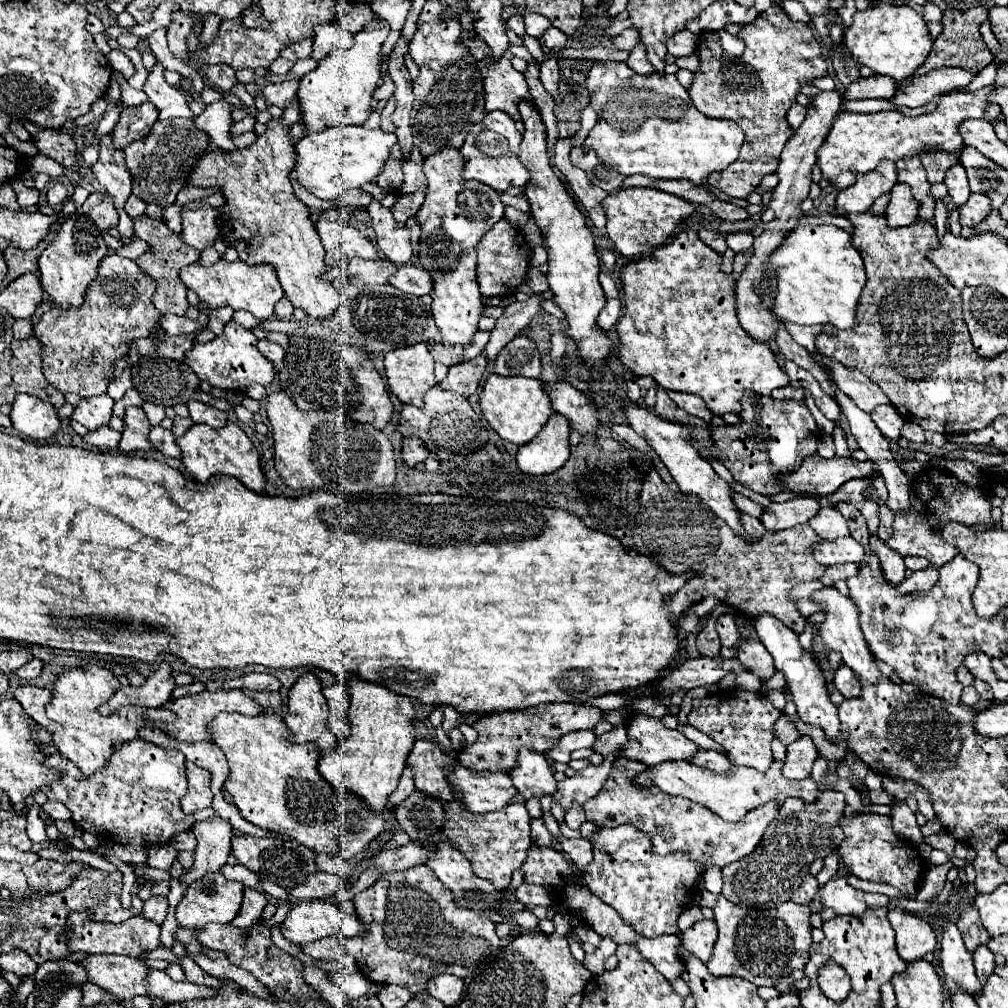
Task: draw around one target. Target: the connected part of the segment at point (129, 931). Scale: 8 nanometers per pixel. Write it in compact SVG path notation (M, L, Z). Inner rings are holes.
M89 910L81 912L71 912L67 918L65 926L65 936L67 936L67 948L69 952L87 952L87 954L125 954L125 956L141 956L147 950L155 950L159 942L159 932L161 928L153 924L151 920L145 920L143 916L129 918L119 924L111 922L95 922L91 918Z

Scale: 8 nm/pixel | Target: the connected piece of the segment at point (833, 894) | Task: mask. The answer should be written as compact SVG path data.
M833 878L829 880L819 894L823 896L823 906L829 906L835 910L835 914L853 914L859 916L859 912L865 912L867 908L875 906L887 906L889 898L883 894L869 894L863 890L857 890L847 884L845 878Z

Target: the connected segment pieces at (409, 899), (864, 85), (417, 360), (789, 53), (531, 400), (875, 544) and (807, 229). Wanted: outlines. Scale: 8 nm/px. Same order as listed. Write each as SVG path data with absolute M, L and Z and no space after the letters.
M423 864L383 874L375 886L357 894L353 902L357 918L367 926L367 932L341 942L343 948L355 958L367 980L407 988L411 996L423 992L427 980L433 976L471 976L473 970L477 972L487 966L487 960L499 950L495 948L501 946L495 924L477 912L459 906L451 890Z
M875 74L871 78L861 78L845 88L845 100L865 100L865 98L893 98L895 80Z
M425 342L387 352L383 364L389 388L403 404L421 406L425 392L437 384Z
M781 6L761 12L755 22L739 30L739 38L745 42L745 52L737 58L723 52L719 36L699 36L699 68L693 72L689 96L705 116L733 120L743 128L745 144L739 158L725 170L713 172L709 184L729 196L745 198L759 186L763 176L777 170L779 156L793 136L787 110L795 102L799 88L809 84L811 78L825 76L829 66L817 30L809 24L789 20Z
M491 374L485 380L483 390L479 394L479 408L485 416L485 420L489 422L489 426L503 440L513 442L517 446L531 442L541 432L541 428L545 426L549 416L553 414L549 398L545 398L545 392L543 392L543 382L525 378L525 376L505 378L505 376Z
M871 536L871 550L879 558L879 566L881 566L883 578L887 582L891 582L891 584L901 584L905 580L903 558L897 556L897 552L893 552L891 548L887 548L885 542L879 540L877 536Z
M797 224L765 264L765 278L755 286L761 300L771 296L771 278L775 278L775 296L771 310L795 324L833 324L837 328L855 326L859 294L865 286L865 268L861 254L851 246L851 234L837 226Z

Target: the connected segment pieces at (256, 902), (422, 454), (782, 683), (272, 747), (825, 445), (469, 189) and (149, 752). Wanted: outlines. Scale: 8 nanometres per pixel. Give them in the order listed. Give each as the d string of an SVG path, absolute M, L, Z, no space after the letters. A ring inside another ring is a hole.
M245 888L241 910L229 922L229 926L233 926L233 928L245 928L245 926L257 924L259 918L261 918L261 912L265 908L265 904L267 904L267 896L263 892L257 892L253 888Z
M417 436L403 438L403 460L409 468L413 468L419 462L425 462L427 456L429 456L429 450Z
M779 671L773 675L766 683L760 688L759 692L764 693L767 690L771 689L788 689L789 686L783 676Z
M217 714L209 722L209 730L211 742L223 750L229 766L223 790L233 796L235 806L247 822L275 834L291 836L315 852L337 854L341 858L353 858L381 834L385 816L367 810L355 796L339 798L317 772L317 746L289 744L287 726L279 716ZM289 778L291 790L287 788ZM343 836L349 836L349 852L345 854L337 846L337 840Z
M825 434L825 436L821 438L821 444L819 444L819 448L817 448L817 454L819 454L819 456L825 456L825 458L831 458L831 456L835 456L833 438L831 438L829 434Z
M439 148L435 154L423 158L423 172L427 176L425 204L417 212L421 226L419 264L429 268L455 268L457 258L467 248L475 248L481 236L503 218L503 204L499 194L487 184L463 178L463 154L457 148Z
M131 740L123 744L113 746L113 754L107 762L107 766L91 776L83 776L81 770L71 764L67 758L61 758L59 754L51 754L45 758L45 764L53 770L61 772L61 778L53 784L47 784L41 788L49 800L59 800L71 810L71 820L85 832L93 832L99 836L107 836L113 842L121 844L139 844L139 846L151 846L151 844L165 844L171 842L171 838L183 830L191 830L195 820L191 814L181 812L179 798L185 794L185 756L183 752L175 748L159 748L153 742L147 740Z

